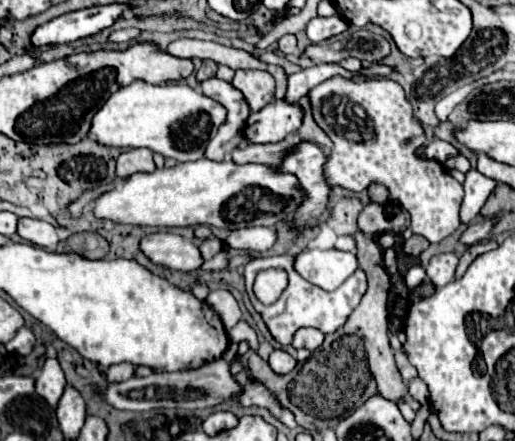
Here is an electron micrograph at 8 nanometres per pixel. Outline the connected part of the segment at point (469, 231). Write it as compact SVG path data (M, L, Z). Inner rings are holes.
M485 219L483 223L471 223L471 225L459 235L459 241L469 247L469 245L473 245L473 243L485 239L485 237L489 235L493 223L495 223L495 219Z

